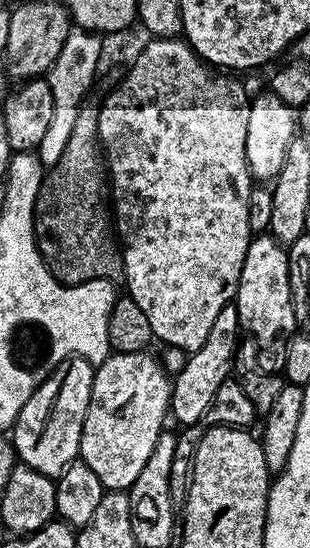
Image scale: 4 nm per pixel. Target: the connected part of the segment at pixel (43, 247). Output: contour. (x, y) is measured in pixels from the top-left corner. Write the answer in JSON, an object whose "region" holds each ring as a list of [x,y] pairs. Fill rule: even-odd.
{"region":[[[85,103],[80,106],[62,156],[58,158],[58,163],[47,166],[34,207],[36,246],[48,270],[64,285],[81,285],[87,281],[124,281],[124,255],[118,244],[114,213],[110,208],[110,174],[98,135],[99,114],[99,104]]]}

